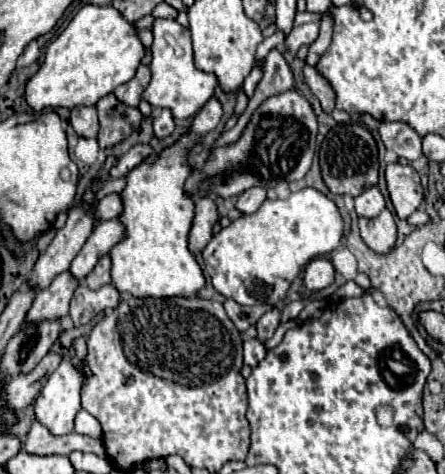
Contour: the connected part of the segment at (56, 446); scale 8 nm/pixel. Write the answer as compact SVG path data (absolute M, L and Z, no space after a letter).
M34 421L28 431L28 437L24 441L24 451L30 455L70 455L72 451L86 451L86 453L96 453L100 457L106 457L100 439L78 435L74 431L62 437L54 437L38 421Z

